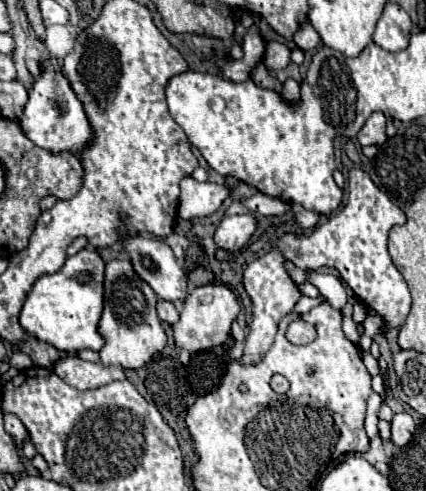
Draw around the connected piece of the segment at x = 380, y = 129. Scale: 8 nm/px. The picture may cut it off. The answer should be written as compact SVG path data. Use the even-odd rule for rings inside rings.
M372 113L362 131L358 133L358 143L364 145L382 145L386 141L386 117L382 113Z

